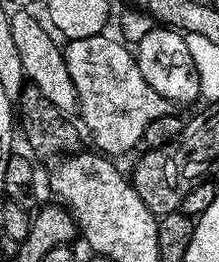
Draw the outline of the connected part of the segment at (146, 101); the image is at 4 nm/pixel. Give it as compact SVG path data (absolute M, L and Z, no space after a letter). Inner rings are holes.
M107 34L69 39L63 44L64 60L74 81L78 115L84 118L82 127L92 134L105 156L117 157L144 138L146 125L154 117L169 114L170 104L142 77L136 56L119 38L107 39ZM128 50L128 51L127 51ZM88 130L88 131L87 131Z

